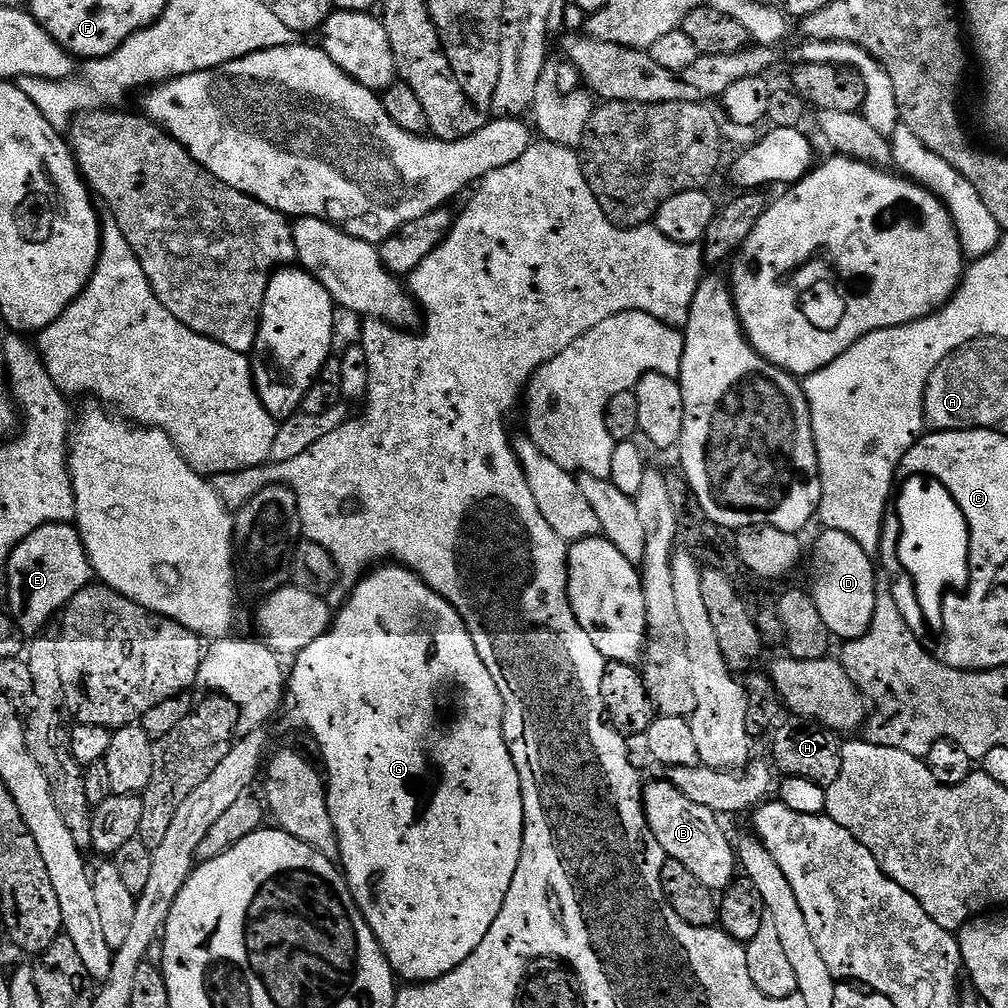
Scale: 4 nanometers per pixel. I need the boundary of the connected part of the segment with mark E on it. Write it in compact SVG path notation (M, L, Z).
M75 523L47 524L34 534L30 534L14 551L8 555L6 561L8 567L8 608L7 611L18 622L18 626L24 631L25 637L35 638L45 631L44 628L52 619L59 617L68 604L83 588L93 583L94 573L92 563L88 557L86 546L80 537L80 529Z

